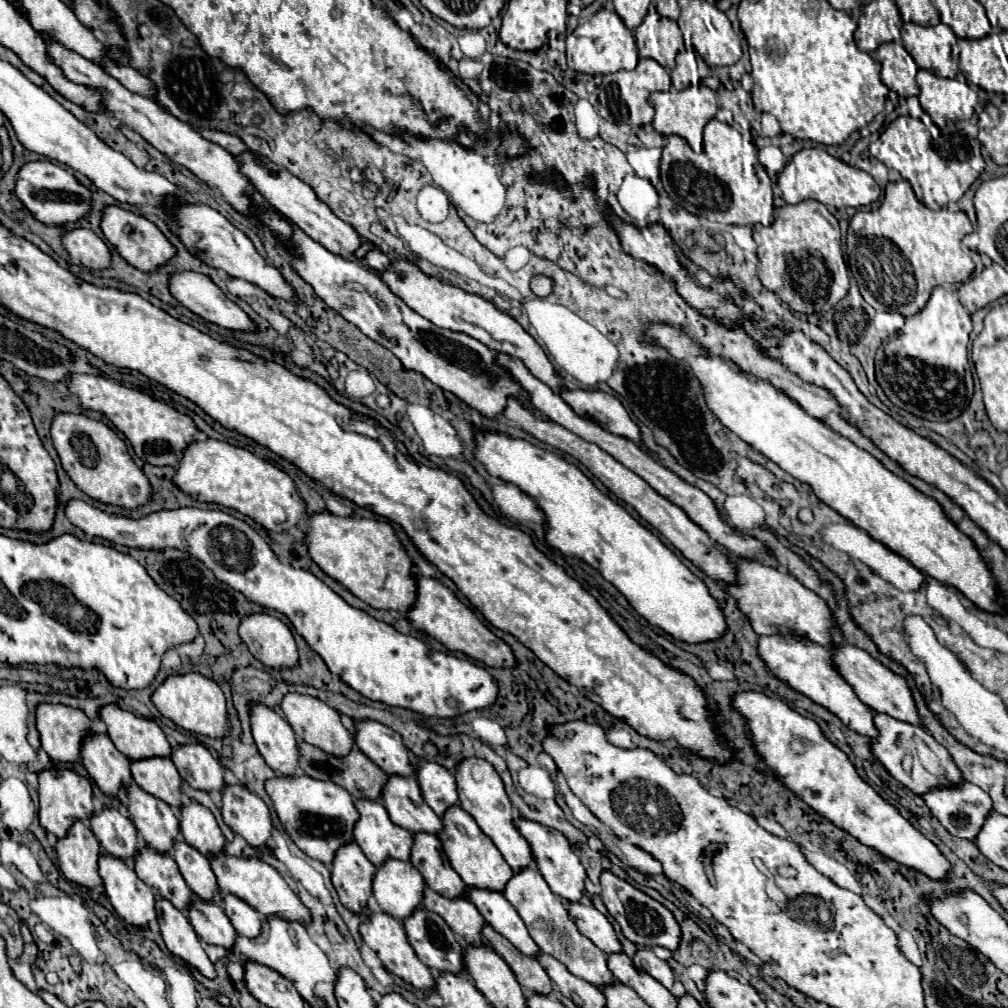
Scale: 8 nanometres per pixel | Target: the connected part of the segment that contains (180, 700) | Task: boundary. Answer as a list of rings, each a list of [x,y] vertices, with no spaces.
[[[198,673],[188,675],[172,675],[168,677],[152,695],[152,703],[156,709],[170,721],[174,721],[178,727],[206,735],[212,739],[222,739],[230,733],[228,723],[228,711],[226,711],[226,697],[222,689],[208,677],[202,677]]]

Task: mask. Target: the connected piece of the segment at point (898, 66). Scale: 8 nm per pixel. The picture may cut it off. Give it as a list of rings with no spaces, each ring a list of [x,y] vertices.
[[[884,43],[876,49],[874,59],[882,65],[882,83],[898,93],[900,97],[918,95],[916,85],[916,63],[908,55],[908,51],[898,43]]]

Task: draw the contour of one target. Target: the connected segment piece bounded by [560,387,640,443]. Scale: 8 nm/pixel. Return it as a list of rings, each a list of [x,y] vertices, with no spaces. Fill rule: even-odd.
[[[560,389],[560,397],[584,419],[596,419],[600,427],[612,431],[614,435],[624,435],[634,443],[640,443],[640,429],[630,419],[622,403],[604,391],[586,391],[586,389]]]

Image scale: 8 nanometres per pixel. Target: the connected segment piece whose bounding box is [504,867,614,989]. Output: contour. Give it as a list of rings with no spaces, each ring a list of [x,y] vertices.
[[[528,867],[528,869],[524,869],[524,873],[516,873],[508,881],[508,887],[504,889],[504,897],[516,907],[516,911],[524,919],[532,939],[538,943],[538,947],[544,953],[552,955],[554,959],[564,963],[570,973],[574,973],[576,977],[596,985],[598,989],[614,983],[614,975],[606,965],[606,953],[600,951],[588,937],[584,937],[578,931],[578,927],[570,919],[564,903],[550,891],[548,883],[544,881],[544,877],[536,869]]]

